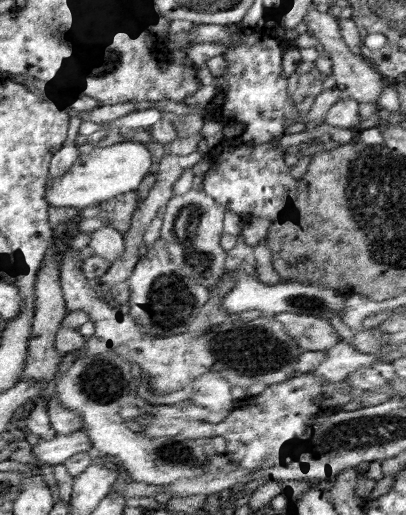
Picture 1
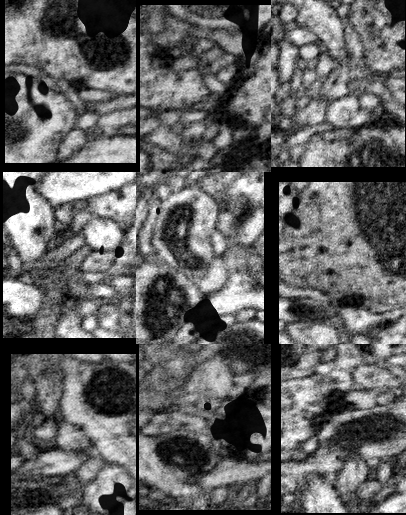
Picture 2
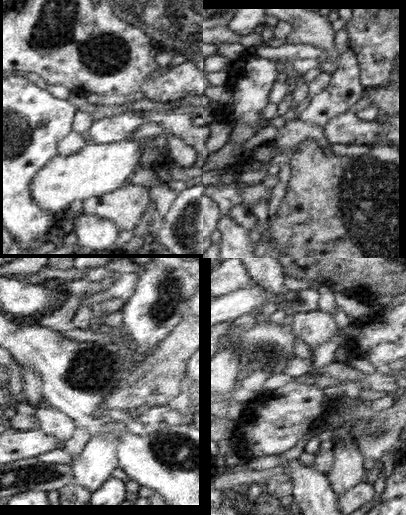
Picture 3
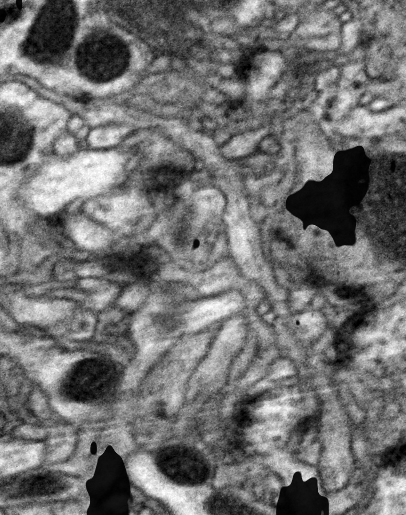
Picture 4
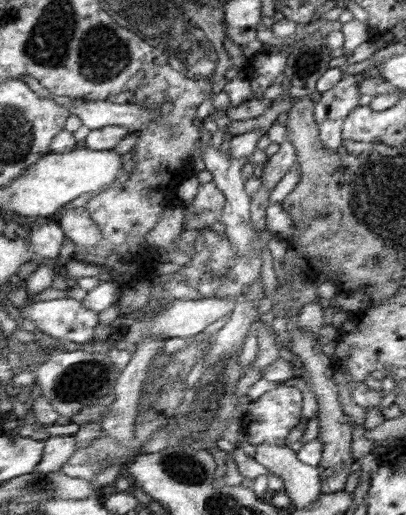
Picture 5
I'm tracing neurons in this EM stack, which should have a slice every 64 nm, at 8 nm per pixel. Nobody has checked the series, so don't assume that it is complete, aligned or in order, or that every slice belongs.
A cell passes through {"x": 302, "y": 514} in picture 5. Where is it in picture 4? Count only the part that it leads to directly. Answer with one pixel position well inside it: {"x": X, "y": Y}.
{"x": 341, "y": 502}

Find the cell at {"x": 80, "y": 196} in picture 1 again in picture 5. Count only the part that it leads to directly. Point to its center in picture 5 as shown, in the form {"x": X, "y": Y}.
{"x": 58, "y": 178}

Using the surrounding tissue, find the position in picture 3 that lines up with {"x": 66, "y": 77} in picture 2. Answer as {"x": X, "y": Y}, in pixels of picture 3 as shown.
{"x": 65, "y": 82}

